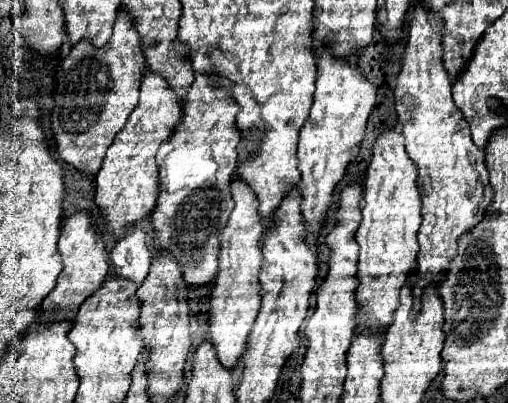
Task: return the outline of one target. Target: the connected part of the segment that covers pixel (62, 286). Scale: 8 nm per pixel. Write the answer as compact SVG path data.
M79 210L77 214L63 220L61 236L59 236L59 242L57 242L57 252L61 256L63 270L61 270L61 274L57 278L55 288L47 294L47 298L41 304L41 308L47 314L47 316L43 316L43 320L65 320L65 318L73 320L75 314L77 314L79 304L91 292L95 292L95 288L99 288L99 284L103 282L103 278L109 272L107 250L105 250L103 238L97 236L97 230L95 230L95 226L91 222L89 210Z

